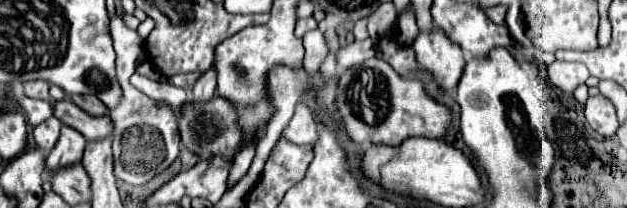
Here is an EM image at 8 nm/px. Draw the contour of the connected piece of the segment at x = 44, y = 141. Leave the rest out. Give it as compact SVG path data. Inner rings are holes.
M48 118L46 122L42 122L40 126L34 128L34 140L40 148L46 148L46 150L52 150L56 140L58 140L58 134L60 134L60 128L62 128L62 122L58 118Z

